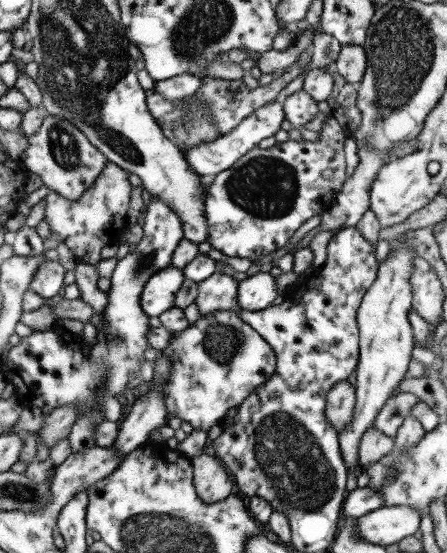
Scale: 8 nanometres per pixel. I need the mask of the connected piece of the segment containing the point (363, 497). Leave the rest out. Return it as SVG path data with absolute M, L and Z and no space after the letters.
M358 470L356 475L357 488L346 492L344 497L341 516L342 517L361 517L381 506L381 493L366 487L367 479L364 471Z

